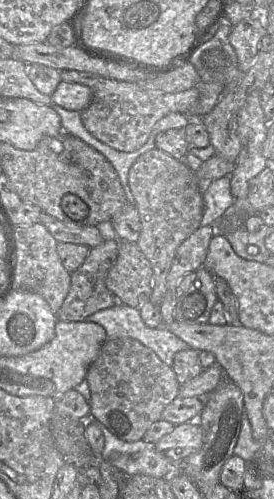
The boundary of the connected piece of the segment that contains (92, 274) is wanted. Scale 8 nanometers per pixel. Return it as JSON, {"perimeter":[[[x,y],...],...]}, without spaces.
{"perimeter":[[[119,239],[104,240],[90,248],[83,264],[71,273],[70,288],[63,304],[56,313],[57,320],[82,322],[88,316],[117,304],[115,296],[106,287],[106,277],[118,256]]]}

